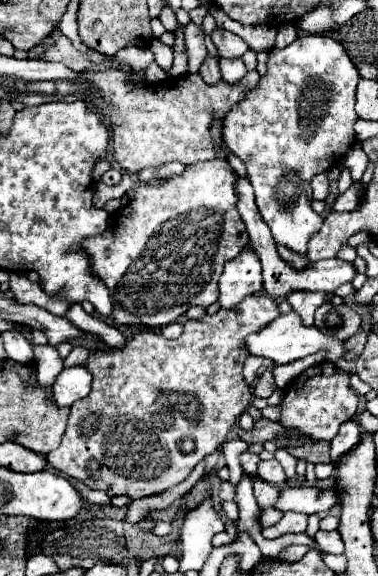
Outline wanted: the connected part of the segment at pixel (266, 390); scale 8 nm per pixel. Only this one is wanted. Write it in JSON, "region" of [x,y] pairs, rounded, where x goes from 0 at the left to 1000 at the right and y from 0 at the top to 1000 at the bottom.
{"region":[[[709,637],[688,655],[683,655],[683,665],[672,672],[672,686],[677,689],[693,689],[693,693],[709,693],[720,682],[725,682],[730,668],[725,668],[725,655],[720,655],[720,637]]]}

